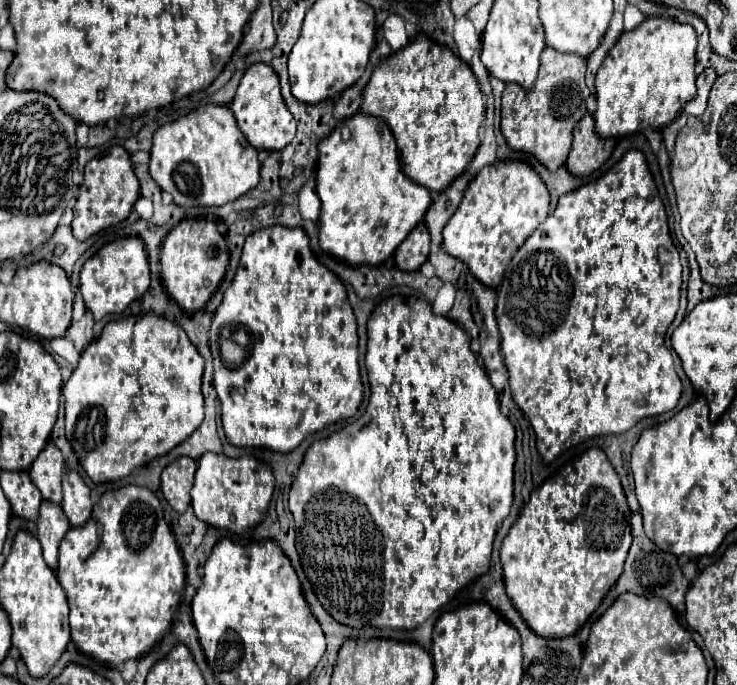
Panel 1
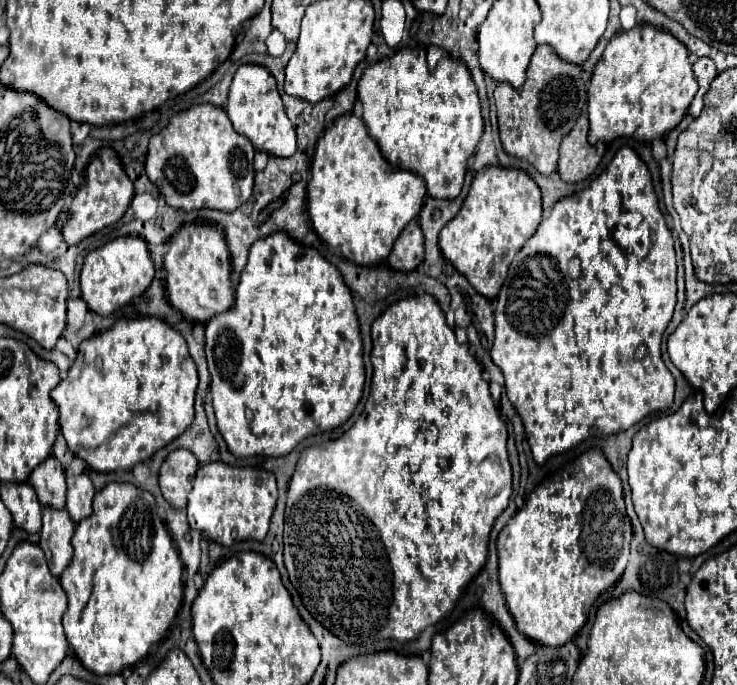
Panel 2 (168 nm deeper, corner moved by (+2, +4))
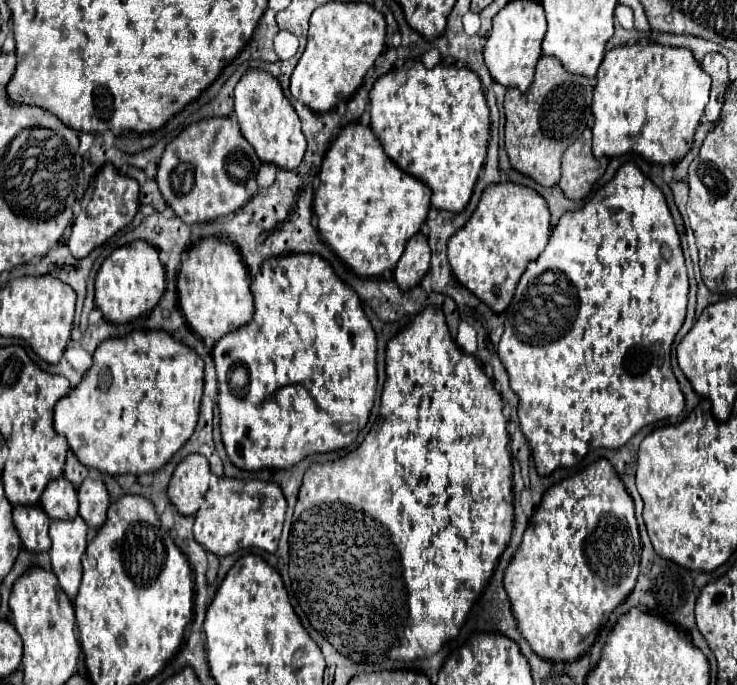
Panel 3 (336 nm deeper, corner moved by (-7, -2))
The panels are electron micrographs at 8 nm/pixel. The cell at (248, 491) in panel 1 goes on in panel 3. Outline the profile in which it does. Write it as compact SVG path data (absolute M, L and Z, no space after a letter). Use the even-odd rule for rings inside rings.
M222 476L210 486L204 500L194 522L194 538L204 550L216 556L228 556L242 548L276 552L286 514L286 498L278 484L258 480L244 482Z

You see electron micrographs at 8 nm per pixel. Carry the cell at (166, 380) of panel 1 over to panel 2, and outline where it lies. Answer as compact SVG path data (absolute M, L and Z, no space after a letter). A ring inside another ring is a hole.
M153 316L133 320L119 318L109 330L81 342L75 364L69 368L67 378L51 392L51 398L59 408L59 424L71 452L85 460L95 472L115 472L149 460L193 424L197 384L197 366L179 330Z

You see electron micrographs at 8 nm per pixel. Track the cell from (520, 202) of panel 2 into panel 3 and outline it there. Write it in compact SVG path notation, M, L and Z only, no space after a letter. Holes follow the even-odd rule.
M512 182L488 186L470 222L448 242L448 260L462 286L470 288L496 314L512 302L516 284L530 260L538 258L550 236L550 212L544 198L528 186Z

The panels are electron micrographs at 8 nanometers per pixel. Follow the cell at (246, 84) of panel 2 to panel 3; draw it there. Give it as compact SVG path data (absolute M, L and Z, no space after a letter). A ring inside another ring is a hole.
M248 70L234 88L234 114L242 136L254 146L262 162L274 164L282 170L294 170L304 156L306 138L300 128L300 118L294 114L280 82L264 70Z

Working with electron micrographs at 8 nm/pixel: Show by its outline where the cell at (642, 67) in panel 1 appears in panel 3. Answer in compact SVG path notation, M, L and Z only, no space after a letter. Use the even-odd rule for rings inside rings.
M648 42L606 52L596 74L592 100L594 156L614 158L636 152L650 164L676 164L692 148L708 94L710 76L686 48Z

